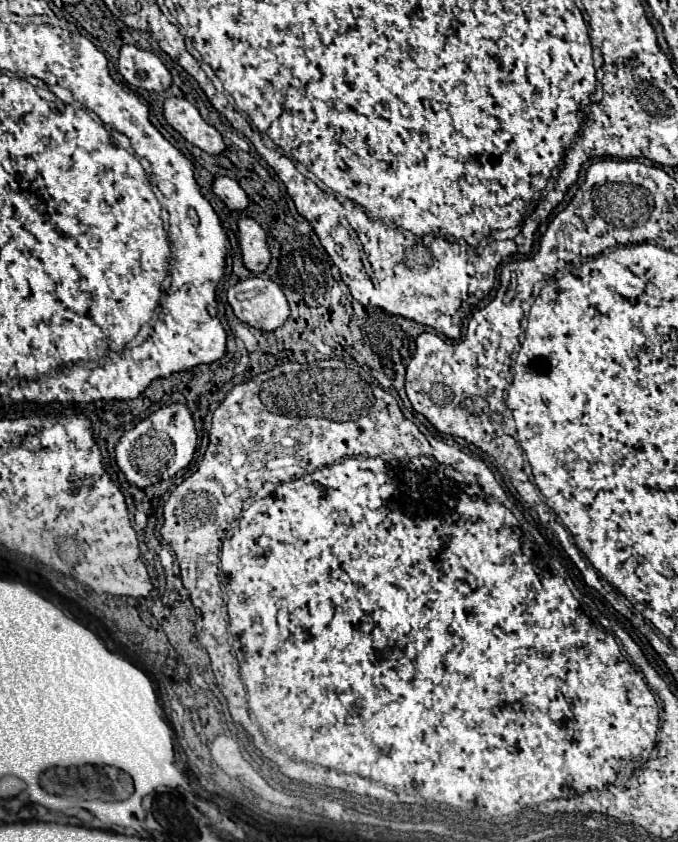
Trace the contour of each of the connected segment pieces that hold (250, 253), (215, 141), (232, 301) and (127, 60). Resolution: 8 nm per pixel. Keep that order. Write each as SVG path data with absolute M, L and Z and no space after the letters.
M242 218L238 222L238 228L244 266L254 274L262 274L270 264L270 250L266 244L264 230L252 218Z
M168 98L164 104L164 118L166 122L180 132L188 142L202 148L208 154L222 154L226 150L226 144L220 136L220 132L208 124L194 104L190 104L184 98Z
M252 276L232 286L228 290L228 304L240 322L266 332L280 328L290 316L282 288L260 276Z
M132 44L122 46L118 70L128 84L150 92L164 92L172 84L172 76L160 58Z

